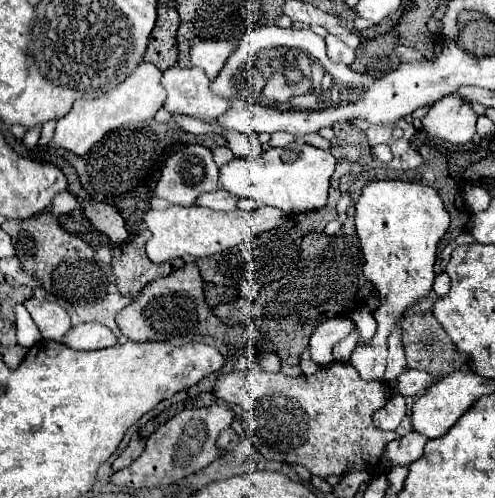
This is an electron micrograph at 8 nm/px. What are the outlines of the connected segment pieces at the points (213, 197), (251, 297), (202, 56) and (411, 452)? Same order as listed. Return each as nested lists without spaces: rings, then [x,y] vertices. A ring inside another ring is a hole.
[[[218,189],[218,191],[212,191],[212,193],[202,193],[196,199],[196,205],[208,207],[208,209],[214,209],[214,211],[234,211],[236,209],[236,201],[238,199],[232,197],[228,191]]]
[[[243,281],[238,288],[238,294],[248,301],[254,301],[258,297],[260,289],[259,283]]]
[[[202,41],[190,49],[190,61],[194,67],[204,69],[208,79],[214,79],[230,53],[232,45],[226,41]]]
[[[412,431],[404,437],[390,441],[388,449],[384,451],[384,457],[388,457],[388,461],[392,465],[410,465],[412,461],[416,461],[424,453],[426,441],[428,441],[428,437]]]

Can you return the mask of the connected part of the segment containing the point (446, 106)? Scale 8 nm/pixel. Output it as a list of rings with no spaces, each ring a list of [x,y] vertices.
[[[448,95],[436,101],[426,117],[422,127],[432,137],[440,137],[452,145],[466,145],[476,135],[478,115],[470,109],[470,103],[458,95]]]

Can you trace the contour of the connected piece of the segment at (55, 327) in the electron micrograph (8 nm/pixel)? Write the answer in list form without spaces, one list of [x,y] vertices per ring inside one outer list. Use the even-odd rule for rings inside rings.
[[[30,297],[24,303],[24,307],[32,315],[44,339],[62,341],[64,333],[70,329],[70,315],[66,313],[64,307],[60,307],[54,301],[42,299],[42,297]]]

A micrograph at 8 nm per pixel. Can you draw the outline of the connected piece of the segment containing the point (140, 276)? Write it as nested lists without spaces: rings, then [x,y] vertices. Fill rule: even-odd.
[[[142,231],[134,235],[128,243],[116,245],[112,249],[112,269],[116,275],[116,285],[124,297],[136,297],[146,283],[166,277],[184,265],[182,259],[160,265],[152,263],[144,251],[148,239],[150,231]]]

